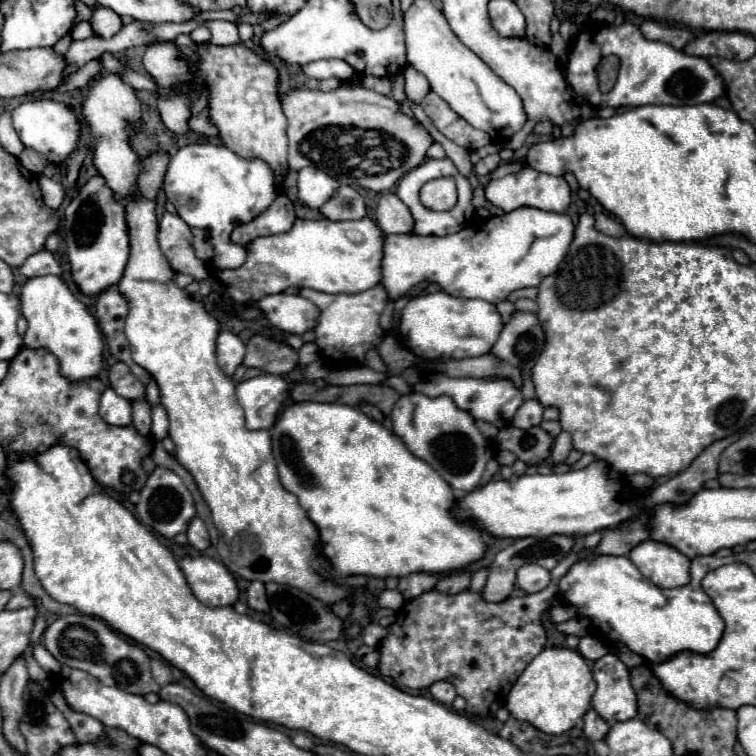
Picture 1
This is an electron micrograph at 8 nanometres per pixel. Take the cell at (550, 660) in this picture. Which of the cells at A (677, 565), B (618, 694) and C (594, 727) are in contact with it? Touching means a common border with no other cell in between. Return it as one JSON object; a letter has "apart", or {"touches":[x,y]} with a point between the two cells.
{"A":"apart","B":{"touches":[595,684]},"C":{"touches":[584,714]}}

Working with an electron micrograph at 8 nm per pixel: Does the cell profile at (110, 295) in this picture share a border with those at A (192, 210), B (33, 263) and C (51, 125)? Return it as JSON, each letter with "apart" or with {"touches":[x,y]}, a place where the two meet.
{"A":"apart","B":"apart","C":"apart"}

